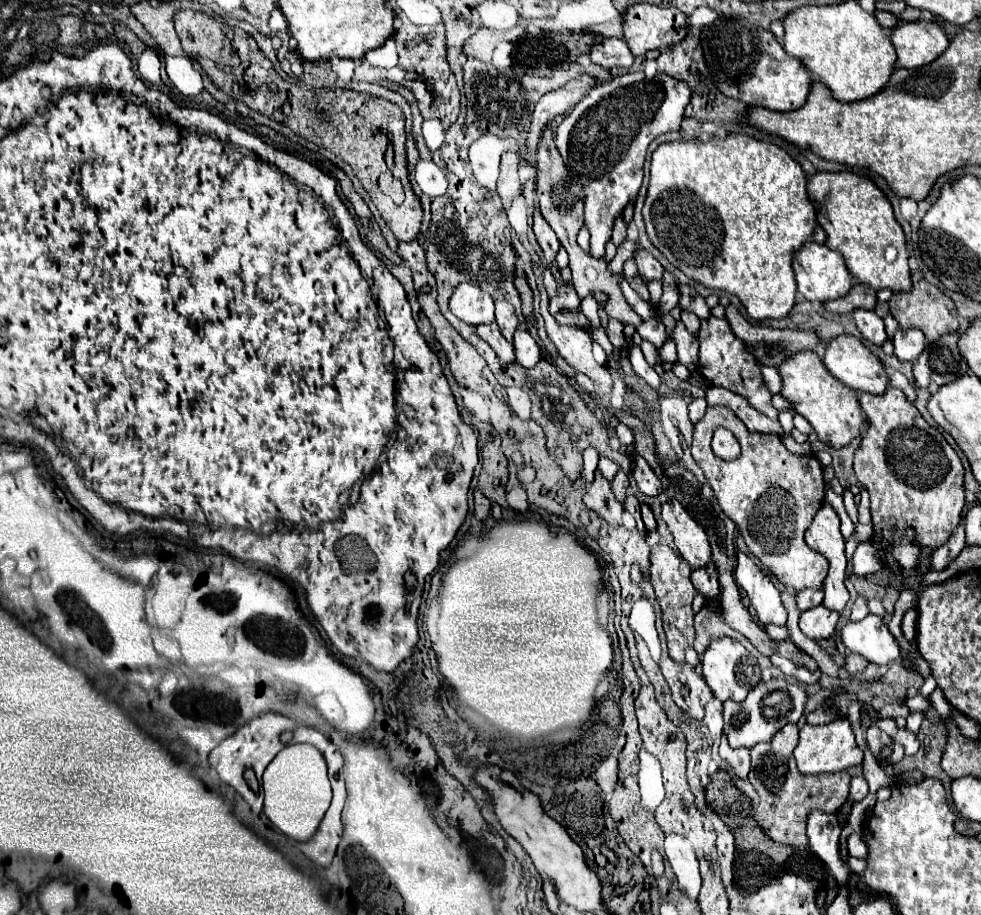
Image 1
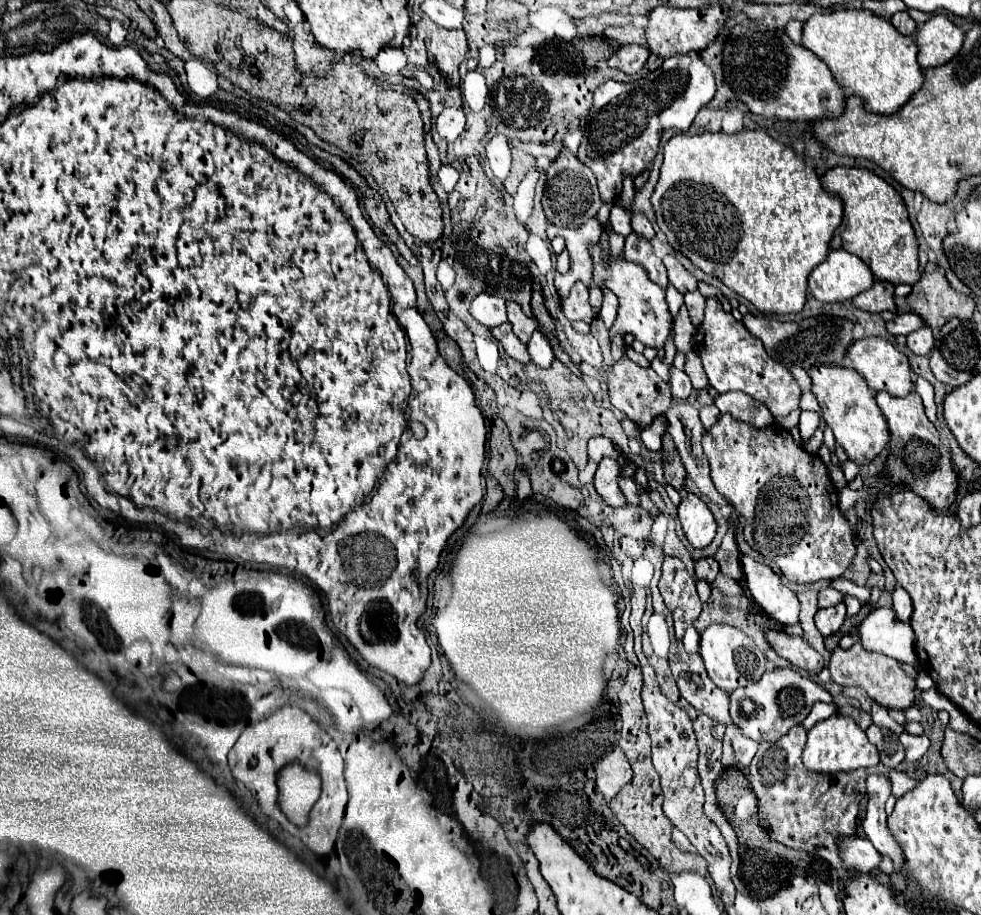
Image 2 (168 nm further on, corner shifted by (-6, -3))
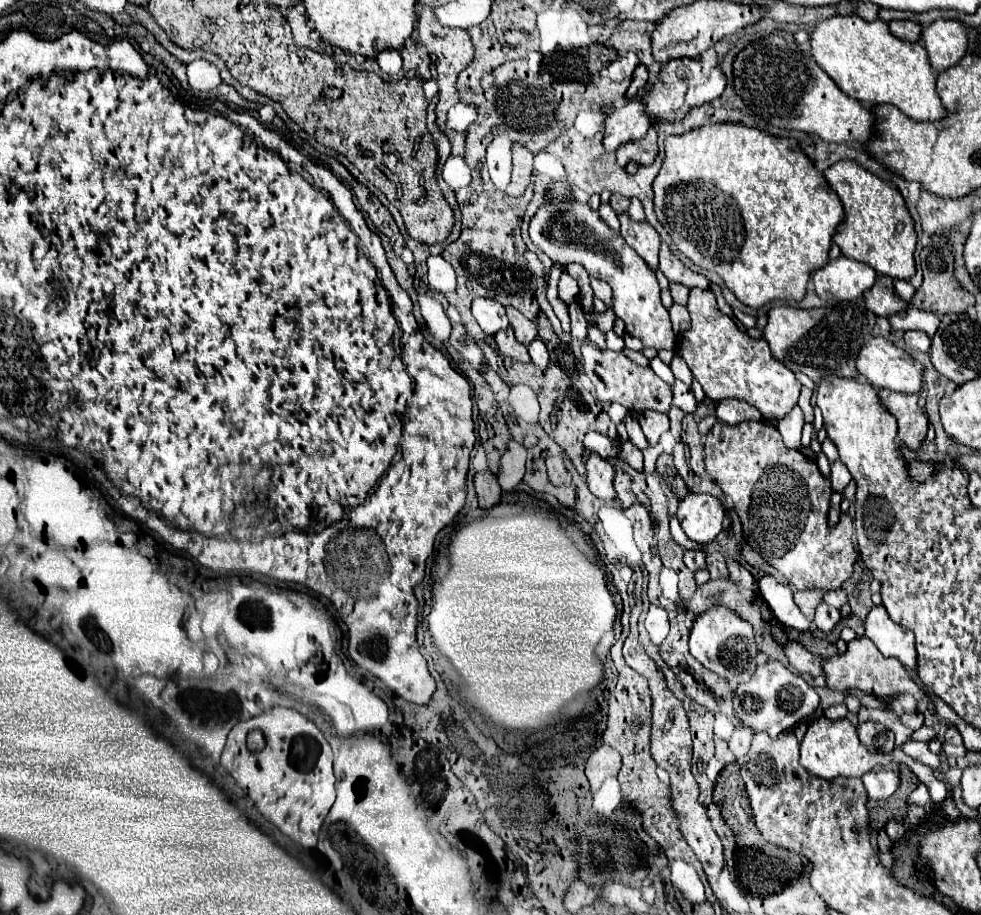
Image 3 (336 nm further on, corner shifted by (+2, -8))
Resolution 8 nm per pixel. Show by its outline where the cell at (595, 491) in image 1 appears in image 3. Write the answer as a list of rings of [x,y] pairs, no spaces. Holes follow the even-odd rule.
[[[590,454],[588,460],[586,460],[586,470],[588,470],[588,476],[586,476],[586,482],[588,482],[588,488],[594,496],[610,502],[614,500],[614,488],[612,488],[612,482],[614,482],[614,468],[608,460],[600,458],[598,454]]]

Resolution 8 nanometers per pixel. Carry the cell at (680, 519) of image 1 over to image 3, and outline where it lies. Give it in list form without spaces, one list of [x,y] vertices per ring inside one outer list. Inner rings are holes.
[[[688,494],[680,506],[676,518],[682,524],[686,536],[698,544],[712,542],[724,522],[724,508],[718,498],[710,494]]]

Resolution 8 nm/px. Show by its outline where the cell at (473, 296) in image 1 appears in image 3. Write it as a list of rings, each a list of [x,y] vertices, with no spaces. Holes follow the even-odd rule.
[[[476,298],[472,302],[472,314],[486,334],[496,334],[510,326],[506,308],[492,298]]]

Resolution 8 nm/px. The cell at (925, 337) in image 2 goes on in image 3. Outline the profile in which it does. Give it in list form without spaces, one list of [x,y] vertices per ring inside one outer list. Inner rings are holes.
[[[920,330],[906,332],[906,334],[904,334],[904,342],[906,342],[910,348],[916,348],[916,350],[920,350],[920,352],[928,352],[928,350],[930,350],[930,338],[926,336],[926,332],[920,332]]]

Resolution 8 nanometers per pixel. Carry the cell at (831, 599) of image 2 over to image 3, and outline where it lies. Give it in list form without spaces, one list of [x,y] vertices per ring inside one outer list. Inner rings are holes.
[[[836,588],[836,590],[826,592],[824,602],[830,604],[830,606],[834,606],[834,608],[840,608],[840,606],[844,606],[844,604],[850,602],[850,594],[844,588]]]

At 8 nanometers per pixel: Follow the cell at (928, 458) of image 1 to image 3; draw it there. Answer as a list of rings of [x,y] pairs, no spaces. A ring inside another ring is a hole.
[[[890,390],[878,392],[882,404],[888,408],[890,414],[898,420],[898,438],[912,450],[918,450],[922,440],[926,438],[928,418],[918,406],[916,394],[898,394]]]

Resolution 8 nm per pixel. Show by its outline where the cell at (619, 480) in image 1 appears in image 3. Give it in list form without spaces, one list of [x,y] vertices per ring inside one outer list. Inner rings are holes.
[[[618,472],[614,478],[614,490],[624,508],[630,508],[636,502],[636,494],[630,488],[630,476],[626,472]]]

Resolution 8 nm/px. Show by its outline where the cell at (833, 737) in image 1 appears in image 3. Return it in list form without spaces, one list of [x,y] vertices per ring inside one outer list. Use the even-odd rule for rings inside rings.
[[[826,716],[814,720],[806,734],[804,740],[800,742],[800,764],[814,776],[824,778],[824,780],[832,780],[838,776],[862,776],[870,770],[874,770],[878,764],[886,764],[890,756],[882,756],[882,754],[872,754],[860,740],[856,734],[856,728],[850,724],[850,720],[842,718],[842,720],[830,720]]]

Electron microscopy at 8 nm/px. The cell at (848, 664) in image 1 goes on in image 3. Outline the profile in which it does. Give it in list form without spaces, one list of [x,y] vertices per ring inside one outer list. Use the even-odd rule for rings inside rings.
[[[854,638],[848,642],[848,650],[844,654],[838,654],[830,660],[824,660],[824,674],[828,676],[828,688],[832,690],[848,690],[858,688],[872,696],[900,696],[900,694],[912,694],[916,700],[924,698],[926,692],[914,682],[914,678],[902,668],[902,664],[894,658],[886,658],[878,652],[874,642],[864,638]]]

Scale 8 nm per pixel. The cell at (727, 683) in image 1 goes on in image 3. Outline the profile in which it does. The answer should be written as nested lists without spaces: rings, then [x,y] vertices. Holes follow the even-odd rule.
[[[714,606],[694,618],[690,630],[690,654],[702,662],[708,670],[720,674],[726,680],[740,680],[742,676],[752,676],[756,670],[756,642],[750,622],[730,608]]]

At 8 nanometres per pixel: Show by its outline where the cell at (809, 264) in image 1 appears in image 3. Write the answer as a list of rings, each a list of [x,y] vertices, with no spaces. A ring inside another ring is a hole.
[[[840,256],[816,270],[812,282],[816,294],[824,300],[854,300],[874,286],[876,272],[862,262]]]

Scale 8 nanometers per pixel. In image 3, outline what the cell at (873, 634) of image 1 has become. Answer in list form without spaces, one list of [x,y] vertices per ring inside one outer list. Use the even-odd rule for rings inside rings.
[[[874,606],[864,622],[866,636],[876,644],[876,648],[884,656],[898,658],[908,670],[916,668],[916,648],[914,648],[914,634],[892,622],[884,606]]]

